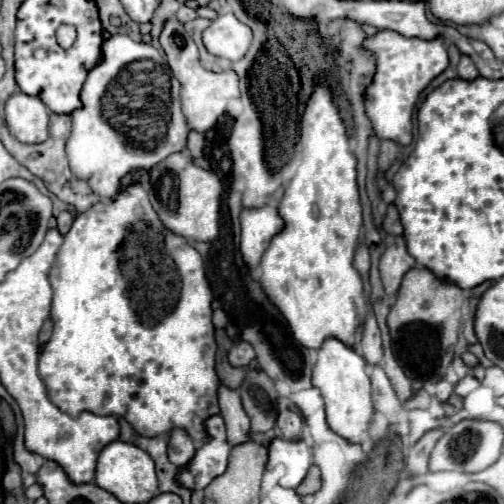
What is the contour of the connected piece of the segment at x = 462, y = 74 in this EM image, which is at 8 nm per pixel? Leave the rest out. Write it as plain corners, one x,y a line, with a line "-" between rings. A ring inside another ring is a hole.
464,55
464,57
460,59
460,63
458,63
458,77
460,77
460,79
466,79
466,81
472,81
472,79
480,77
476,65
474,65
472,59
466,57
466,55

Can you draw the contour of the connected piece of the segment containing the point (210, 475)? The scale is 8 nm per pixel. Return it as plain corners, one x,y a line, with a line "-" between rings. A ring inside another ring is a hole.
220,415
210,417
206,421
206,431
210,441
202,443
190,463
188,469
178,473
178,481
188,489
204,489
212,479
222,475
228,465
230,447
226,443
226,429
224,419

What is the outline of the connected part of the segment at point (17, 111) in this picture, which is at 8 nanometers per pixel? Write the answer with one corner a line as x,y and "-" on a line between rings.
16,93
6,101
6,123
10,135
20,143
36,145
48,139
48,107
26,93

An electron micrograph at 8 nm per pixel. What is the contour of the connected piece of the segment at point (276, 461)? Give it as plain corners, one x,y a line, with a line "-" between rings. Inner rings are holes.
274,439
268,449
268,465
266,469
276,471
280,475
278,483
288,489
296,489
308,469
312,465
310,449
304,441
286,441
286,439

